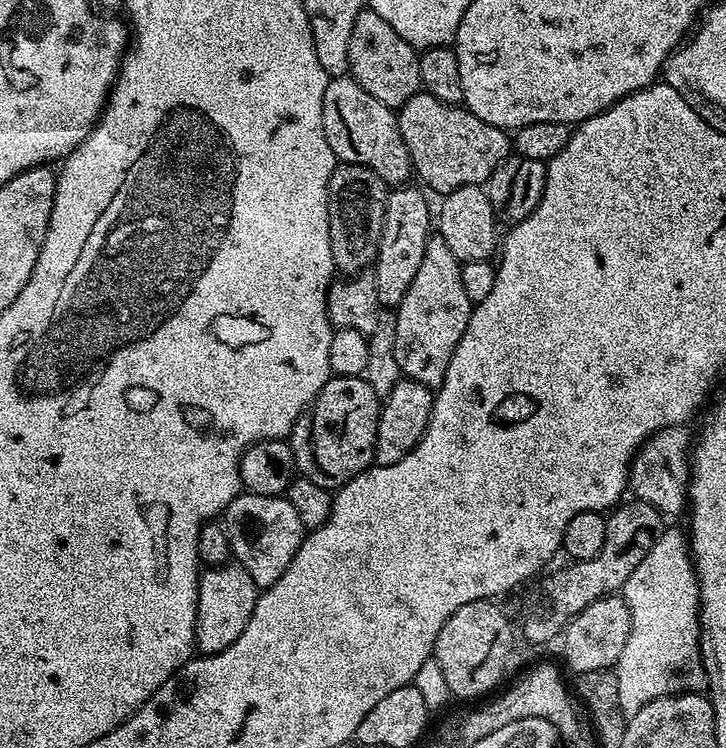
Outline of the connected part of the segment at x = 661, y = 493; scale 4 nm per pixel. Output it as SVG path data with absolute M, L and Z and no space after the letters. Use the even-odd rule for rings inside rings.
M682 424L658 430L644 441L632 458L630 469L630 492L633 497L654 506L665 517L671 518L685 511L688 503L688 482L690 479L690 449L694 436Z

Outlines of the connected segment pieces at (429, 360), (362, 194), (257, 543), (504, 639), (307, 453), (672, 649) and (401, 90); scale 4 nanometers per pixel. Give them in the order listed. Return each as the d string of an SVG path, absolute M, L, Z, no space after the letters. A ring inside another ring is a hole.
M438 234L429 235L428 245L422 254L422 266L406 290L406 298L395 308L396 333L394 334L394 358L398 358L401 377L422 382L433 390L442 386L450 358L466 334L474 305L466 298L462 287L460 266L462 261L450 254L450 246Z
M337 163L328 183L328 229L332 262L341 273L355 274L375 261L384 225L388 192L382 178L361 164Z
M241 491L222 513L224 531L232 547L235 563L240 564L254 578L256 587L269 588L282 574L286 566L294 562L294 554L302 546L306 529L302 518L298 518L294 506L284 496L263 496L253 492Z
M479 600L458 606L458 610L446 618L446 626L442 626L438 634L434 658L438 666L442 666L446 686L455 699L456 696L460 700L487 697L508 668L508 659L512 656L512 624L496 604L499 603Z
M333 375L313 404L296 419L290 433L297 473L310 482L318 482L318 486L335 490L373 467L381 403L381 396L370 390L363 375Z
M667 527L661 531L650 553L642 558L636 570L627 578L620 594L630 610L630 638L618 658L614 669L618 678L619 708L627 718L633 716L655 698L666 697L674 693L700 692L707 687L707 676L700 656L700 588L697 585L696 569L691 560L687 535Z
M365 10L354 18L354 34L350 34L350 54L348 70L366 90L366 94L378 98L388 108L399 110L414 94L422 91L420 87L420 52L406 42L406 38L398 38L398 33L378 14Z

